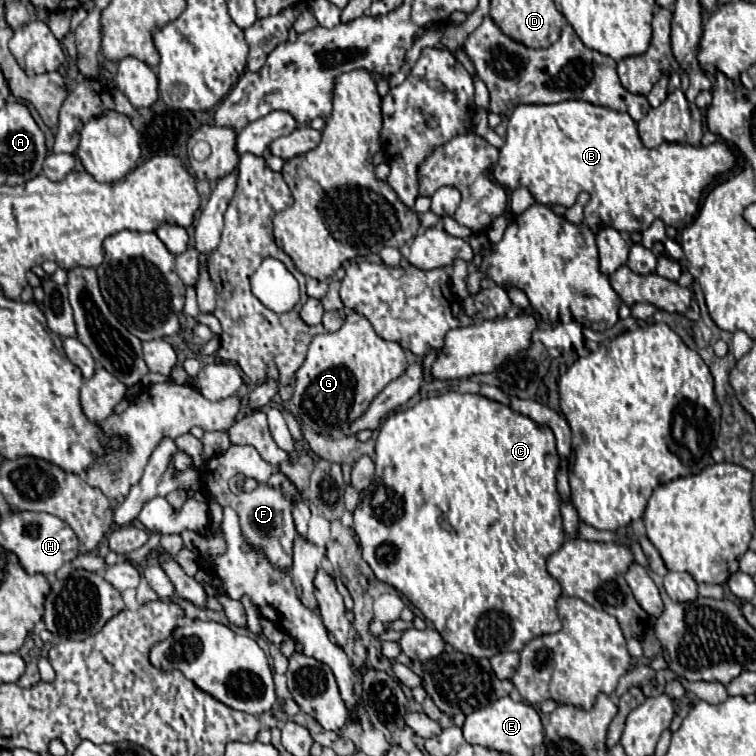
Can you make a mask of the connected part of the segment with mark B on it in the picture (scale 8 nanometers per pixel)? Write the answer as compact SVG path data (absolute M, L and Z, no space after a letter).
M560 101L552 105L516 105L510 113L506 125L506 141L500 147L500 157L496 167L492 167L492 177L498 185L514 191L526 187L536 203L542 205L574 205L580 191L590 193L590 201L584 209L584 221L588 217L588 227L598 233L602 225L614 227L618 231L644 231L654 219L662 219L664 225L684 229L694 221L700 207L702 193L714 175L724 173L734 167L732 151L716 141L708 147L694 147L686 143L662 143L656 149L646 149L638 137L636 123L628 113L592 105L588 101Z

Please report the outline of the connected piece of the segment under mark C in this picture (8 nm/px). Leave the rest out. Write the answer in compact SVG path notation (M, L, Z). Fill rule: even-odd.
M448 391L438 397L422 399L414 407L390 415L380 427L374 463L376 477L372 485L362 493L362 499L354 509L354 531L362 545L362 557L380 581L386 581L388 585L404 593L412 601L412 605L416 605L424 613L424 617L434 623L436 631L442 633L448 645L472 657L494 657L502 651L520 651L530 639L556 633L560 629L556 601L562 595L562 589L560 583L546 571L548 555L558 551L566 541L566 531L562 527L560 515L560 497L556 491L558 453L550 427L538 425L530 417L520 415L508 405L490 401L484 395Z

